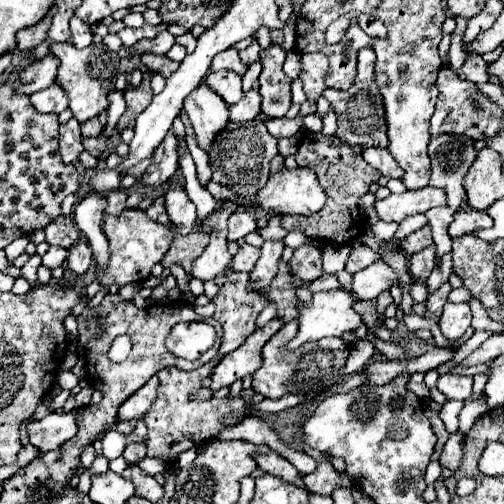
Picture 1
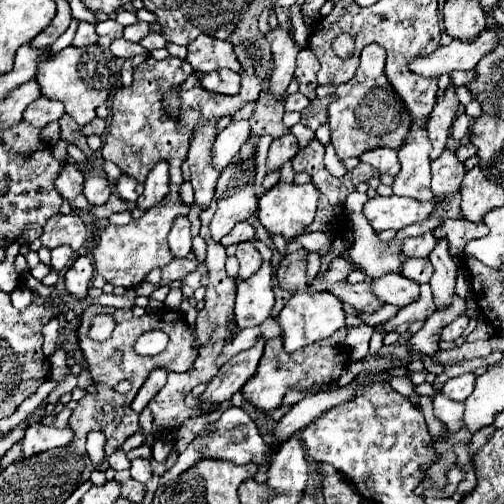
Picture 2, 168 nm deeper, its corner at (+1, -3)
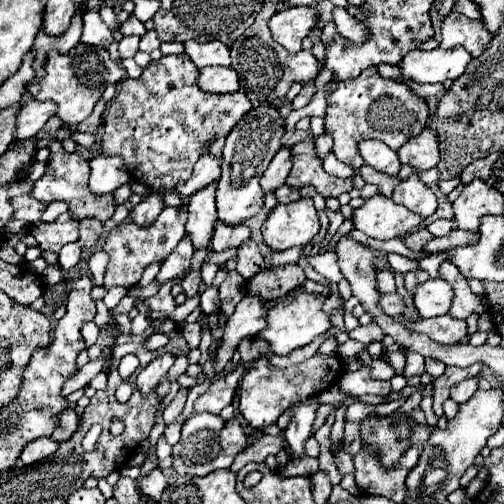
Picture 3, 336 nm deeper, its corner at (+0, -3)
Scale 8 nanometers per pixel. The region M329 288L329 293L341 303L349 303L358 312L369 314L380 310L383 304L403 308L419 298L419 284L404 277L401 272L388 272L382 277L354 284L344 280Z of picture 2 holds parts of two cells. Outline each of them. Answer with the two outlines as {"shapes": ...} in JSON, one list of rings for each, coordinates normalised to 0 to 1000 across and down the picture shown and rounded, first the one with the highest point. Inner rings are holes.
{"shapes":[[[[770,540],[730,560],[758,603],[774,601],[800,611],[831,591],[831,563],[802,550],[796,540]]],[[[683,556],[659,563],[653,571],[653,581],[659,581],[677,601],[692,601],[710,619],[738,623],[760,607],[758,597],[752,597],[748,585],[738,579],[738,567],[728,556],[702,563]]]]}

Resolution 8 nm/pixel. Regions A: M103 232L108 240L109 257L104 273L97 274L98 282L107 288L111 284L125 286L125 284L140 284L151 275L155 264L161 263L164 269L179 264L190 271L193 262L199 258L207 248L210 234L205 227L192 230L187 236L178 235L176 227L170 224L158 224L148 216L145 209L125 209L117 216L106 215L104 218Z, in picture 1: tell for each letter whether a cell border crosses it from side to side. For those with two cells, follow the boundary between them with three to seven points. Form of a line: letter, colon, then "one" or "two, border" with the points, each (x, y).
A: two, border (173, 226), (171, 228), (173, 232), (172, 242), (160, 260), (161, 262)

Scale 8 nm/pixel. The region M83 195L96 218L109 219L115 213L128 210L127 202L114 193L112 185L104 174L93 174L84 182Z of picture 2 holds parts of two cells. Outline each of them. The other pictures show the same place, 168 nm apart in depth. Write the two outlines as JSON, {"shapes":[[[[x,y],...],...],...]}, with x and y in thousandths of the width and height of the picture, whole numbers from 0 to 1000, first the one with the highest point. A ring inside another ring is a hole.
{"shapes":[[[[185,345],[167,361],[165,387],[183,411],[208,407],[224,383],[224,371],[206,345]]],[[[228,383],[218,387],[218,393],[214,393],[214,401],[208,407],[200,411],[183,411],[181,407],[175,407],[175,411],[183,415],[181,423],[190,433],[206,433],[210,437],[228,423],[238,423],[254,417],[252,401],[246,399],[246,395],[240,395],[240,391]]]]}

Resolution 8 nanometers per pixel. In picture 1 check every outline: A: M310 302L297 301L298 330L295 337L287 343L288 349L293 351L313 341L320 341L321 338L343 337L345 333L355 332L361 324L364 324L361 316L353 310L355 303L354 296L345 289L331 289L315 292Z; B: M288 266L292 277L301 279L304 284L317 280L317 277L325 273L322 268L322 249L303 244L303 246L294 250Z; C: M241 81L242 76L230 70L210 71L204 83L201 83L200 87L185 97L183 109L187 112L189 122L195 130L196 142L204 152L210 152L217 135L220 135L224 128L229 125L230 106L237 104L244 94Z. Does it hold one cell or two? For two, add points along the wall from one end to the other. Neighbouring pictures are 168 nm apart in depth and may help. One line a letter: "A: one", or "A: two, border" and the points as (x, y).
A: one
B: one
C: two, border (204, 83), (217, 94), (229, 107)

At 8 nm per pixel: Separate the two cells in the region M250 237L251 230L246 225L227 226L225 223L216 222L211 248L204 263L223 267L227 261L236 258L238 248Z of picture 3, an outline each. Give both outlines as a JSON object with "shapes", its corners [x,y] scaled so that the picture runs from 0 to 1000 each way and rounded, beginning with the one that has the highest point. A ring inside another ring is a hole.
{"shapes":[[[[429,440],[417,496],[442,500],[448,494],[474,492],[496,470],[498,456],[488,446],[450,448],[446,442]]],[[[456,492],[448,494],[448,498],[435,498],[435,500],[423,500],[421,496],[415,496],[411,502],[411,510],[405,518],[405,522],[417,522],[427,524],[427,528],[442,530],[450,518],[454,518],[460,512],[468,512],[470,508],[470,496],[472,492]]]]}

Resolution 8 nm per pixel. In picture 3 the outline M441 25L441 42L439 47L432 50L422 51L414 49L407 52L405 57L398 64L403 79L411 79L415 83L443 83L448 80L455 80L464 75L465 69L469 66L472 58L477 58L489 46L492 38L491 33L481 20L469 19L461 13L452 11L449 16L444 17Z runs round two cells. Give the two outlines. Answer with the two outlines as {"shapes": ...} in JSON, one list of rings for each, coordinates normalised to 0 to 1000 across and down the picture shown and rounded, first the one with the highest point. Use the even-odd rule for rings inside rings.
{"shapes":[[[[897,22],[877,44],[871,85],[875,97],[917,91],[937,115],[946,115],[970,91],[976,71],[958,42],[931,38],[915,26]]],[[[903,91],[895,97],[875,97],[867,93],[857,99],[837,101],[835,97],[821,97],[819,101],[808,103],[804,113],[796,117],[790,127],[792,137],[796,137],[796,153],[800,157],[815,157],[823,165],[879,165],[889,159],[903,159],[913,149],[921,149],[923,137],[931,131],[931,123],[937,121],[935,107],[925,103],[923,95],[917,91]]]]}

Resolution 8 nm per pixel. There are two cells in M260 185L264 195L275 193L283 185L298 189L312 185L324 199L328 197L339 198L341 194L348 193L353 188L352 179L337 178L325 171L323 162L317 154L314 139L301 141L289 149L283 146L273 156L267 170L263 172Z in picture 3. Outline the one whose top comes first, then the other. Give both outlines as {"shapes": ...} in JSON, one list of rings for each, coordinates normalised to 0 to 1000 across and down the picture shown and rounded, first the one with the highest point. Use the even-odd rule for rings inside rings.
{"shapes":[[[[603,278],[577,294],[579,335],[563,367],[599,373],[619,367],[643,395],[673,393],[700,373],[698,355],[651,345],[625,294],[625,278]]],[[[563,290],[542,310],[542,317],[522,341],[516,357],[524,387],[546,383],[554,371],[563,367],[579,335],[577,312],[577,294]]]]}

